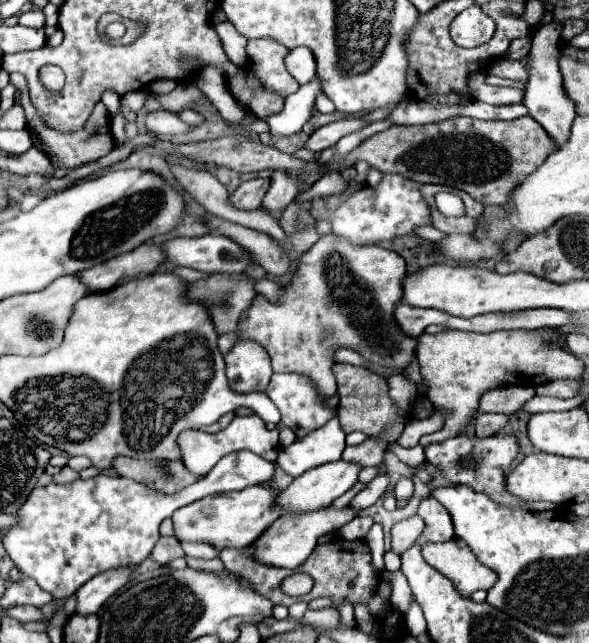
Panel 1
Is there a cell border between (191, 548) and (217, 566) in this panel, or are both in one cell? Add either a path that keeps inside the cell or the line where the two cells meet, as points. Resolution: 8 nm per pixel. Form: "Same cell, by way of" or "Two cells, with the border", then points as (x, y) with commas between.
Two cells, with the border (185, 555), (203, 559), (212, 559), (215, 557), (219, 557)

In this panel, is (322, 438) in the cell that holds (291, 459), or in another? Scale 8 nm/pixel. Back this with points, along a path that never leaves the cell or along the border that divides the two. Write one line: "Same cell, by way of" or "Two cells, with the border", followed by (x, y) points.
Same cell, by way of (312, 457)

